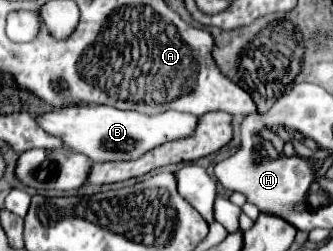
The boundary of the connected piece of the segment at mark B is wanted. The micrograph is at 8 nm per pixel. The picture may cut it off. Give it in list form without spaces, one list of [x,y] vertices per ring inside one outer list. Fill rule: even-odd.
[[[75,105],[61,111],[49,111],[35,117],[37,125],[43,127],[49,135],[55,135],[63,145],[75,153],[87,155],[93,163],[103,161],[131,161],[147,153],[159,143],[181,139],[195,131],[197,117],[183,115],[179,111],[165,111],[159,115],[143,115],[137,111],[121,111],[109,105]]]

